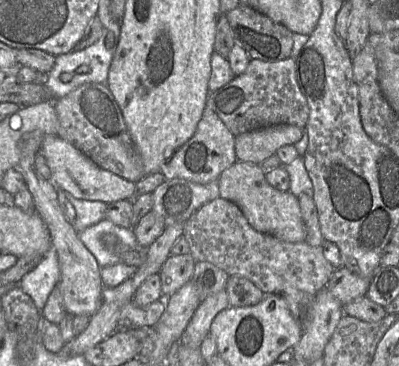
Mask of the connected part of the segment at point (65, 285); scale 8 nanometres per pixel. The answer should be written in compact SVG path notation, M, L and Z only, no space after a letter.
M39 131L26 133L19 142L20 159L18 169L22 172L26 185L31 193L34 210L46 224L50 236L52 247L58 255L60 267L60 289L67 313L74 316L92 315L99 308L102 301L102 291L104 286L101 281L99 266L94 255L83 245L78 237L78 232L69 223L58 203L56 185L48 179L44 179L35 169L34 161L36 154L40 152L43 134Z

